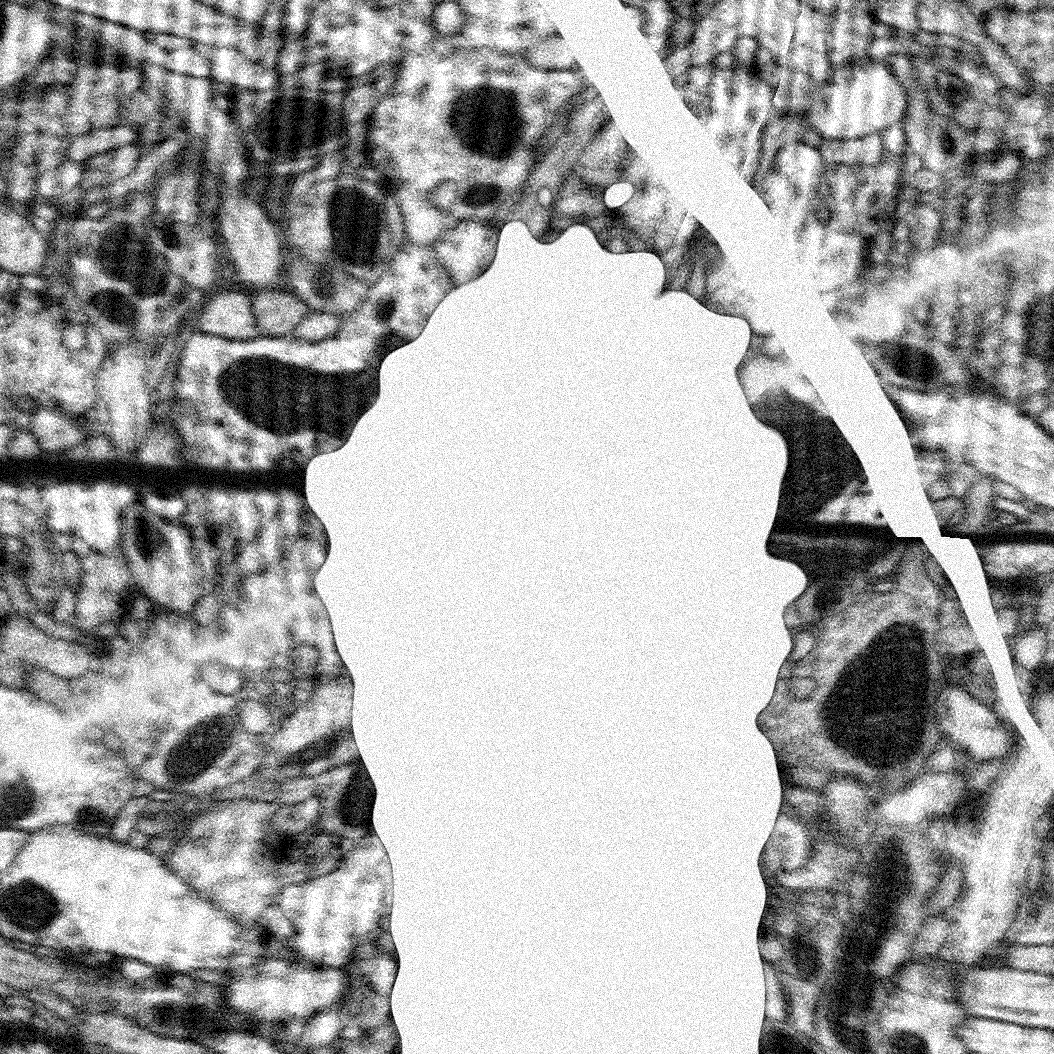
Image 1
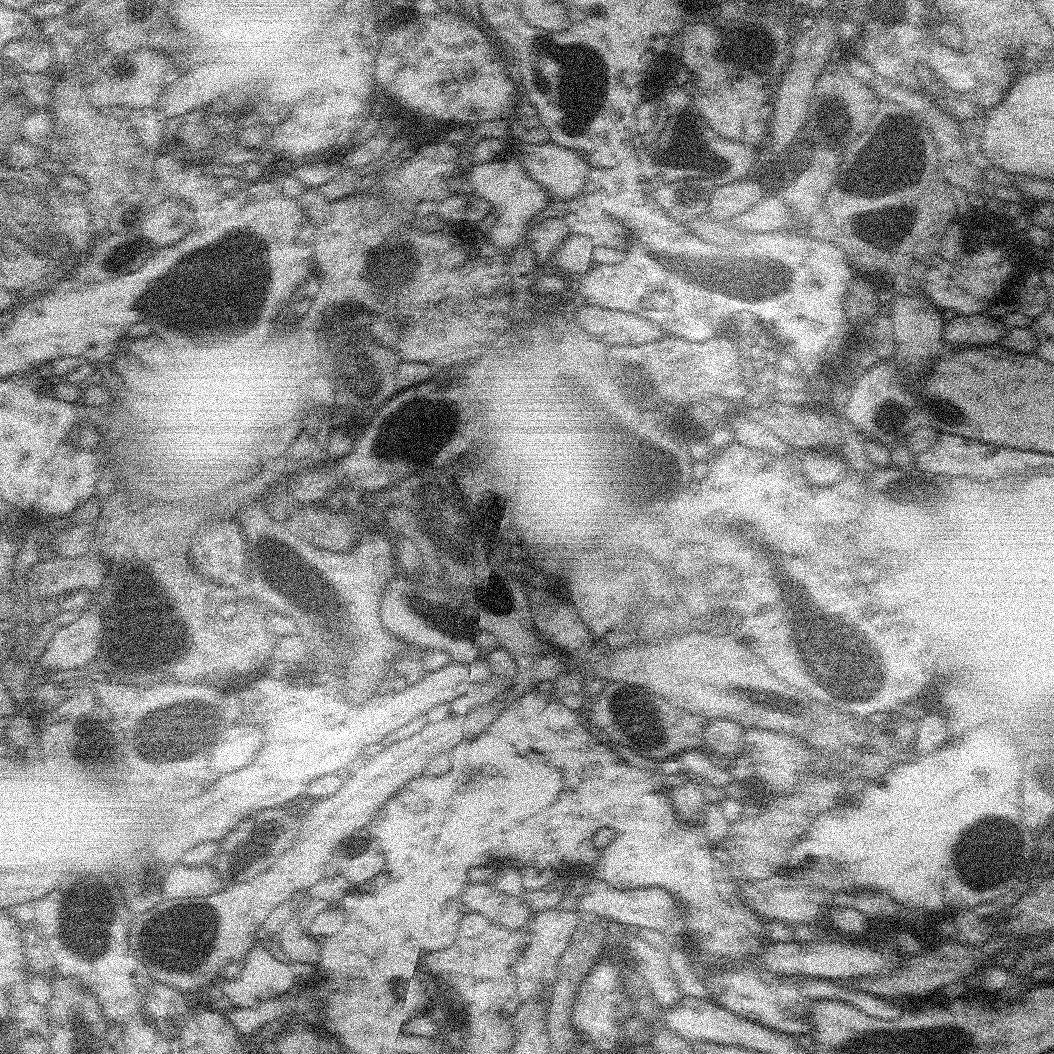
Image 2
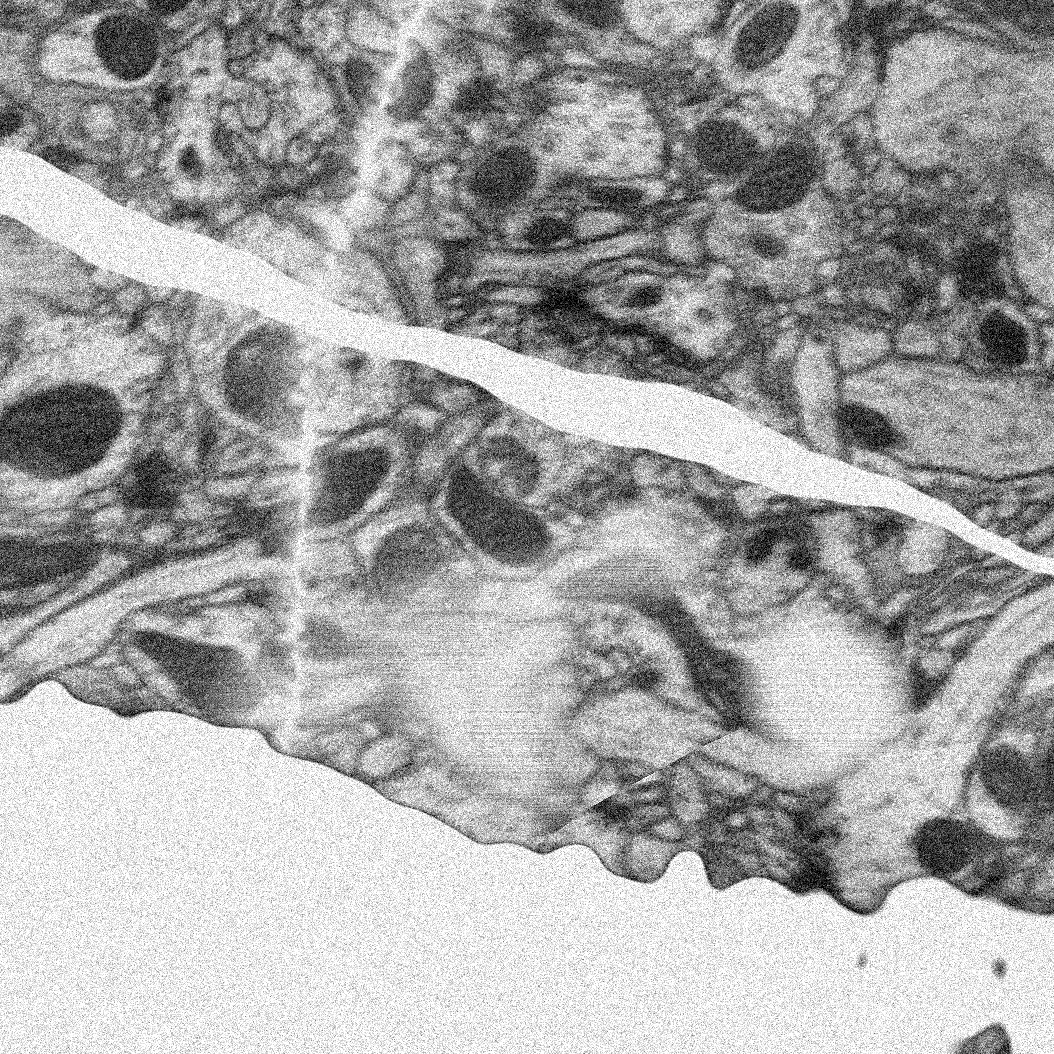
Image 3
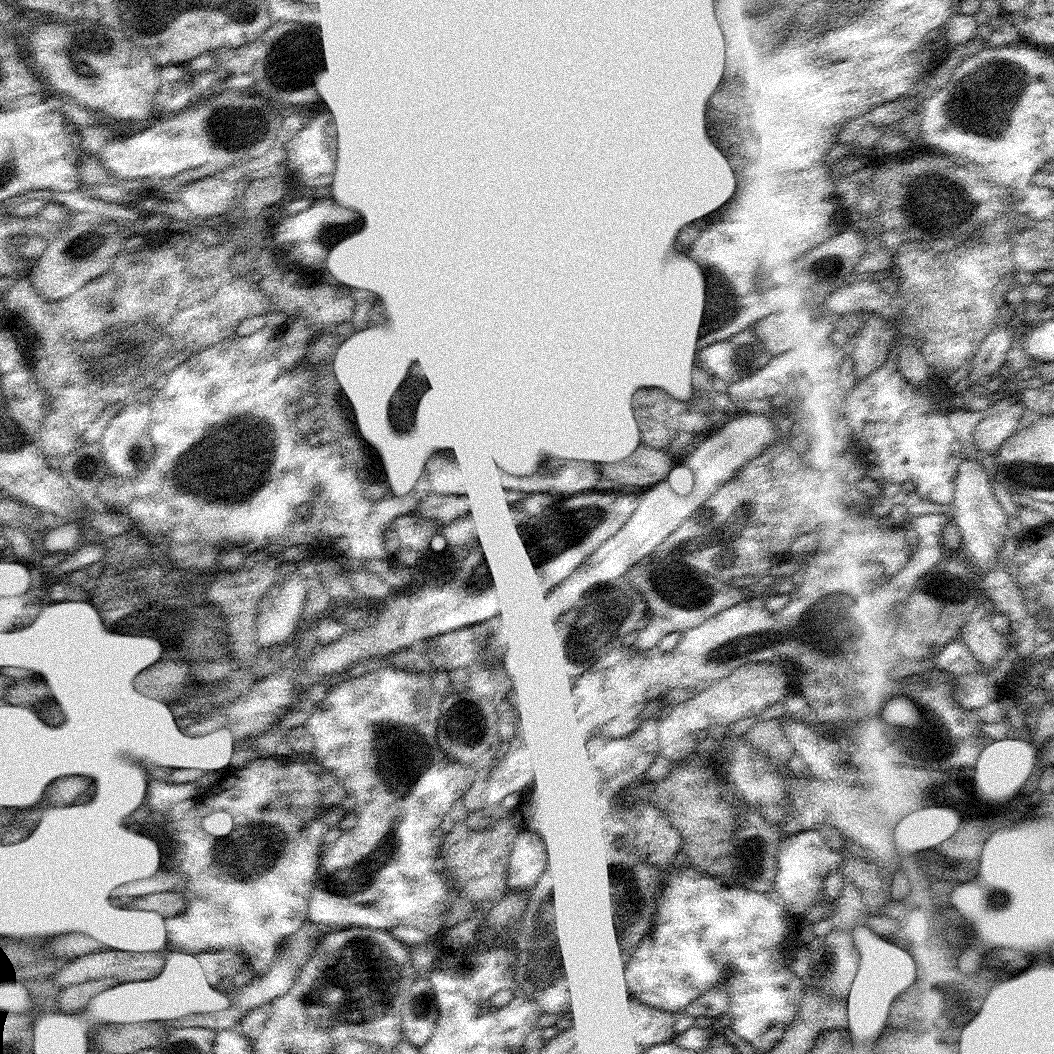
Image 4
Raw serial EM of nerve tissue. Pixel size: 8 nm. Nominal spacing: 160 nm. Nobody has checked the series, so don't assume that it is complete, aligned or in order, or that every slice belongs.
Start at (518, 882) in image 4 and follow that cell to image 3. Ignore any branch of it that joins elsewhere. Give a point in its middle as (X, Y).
(382, 760)

